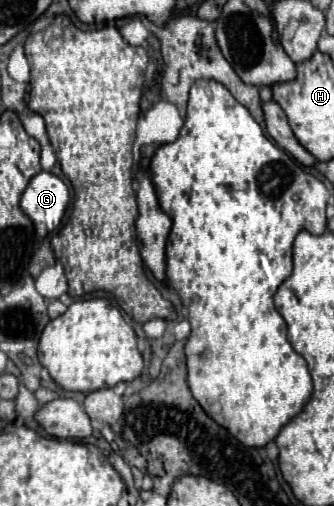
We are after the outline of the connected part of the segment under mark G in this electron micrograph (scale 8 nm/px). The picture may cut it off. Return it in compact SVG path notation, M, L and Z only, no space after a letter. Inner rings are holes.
M36 174L20 198L20 208L34 222L38 240L56 229L69 206L70 194L66 184L50 174Z

